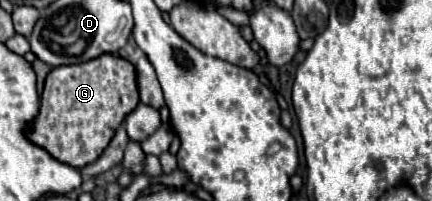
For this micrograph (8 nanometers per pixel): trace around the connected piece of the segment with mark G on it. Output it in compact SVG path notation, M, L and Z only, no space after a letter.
M117 55L55 67L45 79L39 115L25 127L25 135L57 161L83 169L103 153L123 117L131 113L137 103L135 67Z

